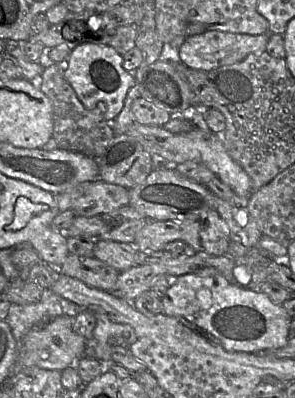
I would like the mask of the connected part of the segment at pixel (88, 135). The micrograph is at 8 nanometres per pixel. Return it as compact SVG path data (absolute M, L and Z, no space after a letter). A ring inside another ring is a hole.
M57 63L44 68L39 88L50 99L53 115L52 138L43 149L50 151L60 148L98 159L115 137L111 121L104 118L100 108L89 110L83 106Z

